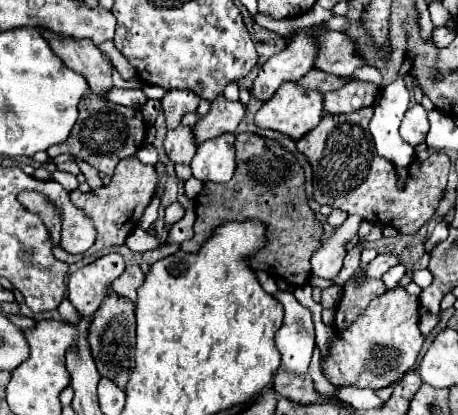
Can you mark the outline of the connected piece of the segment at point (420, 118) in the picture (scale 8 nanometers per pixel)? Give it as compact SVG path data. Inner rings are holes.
M418 103L414 107L410 107L402 119L400 125L400 135L406 143L410 143L412 147L416 147L418 143L424 143L426 135L428 135L428 117L426 117L426 109Z

